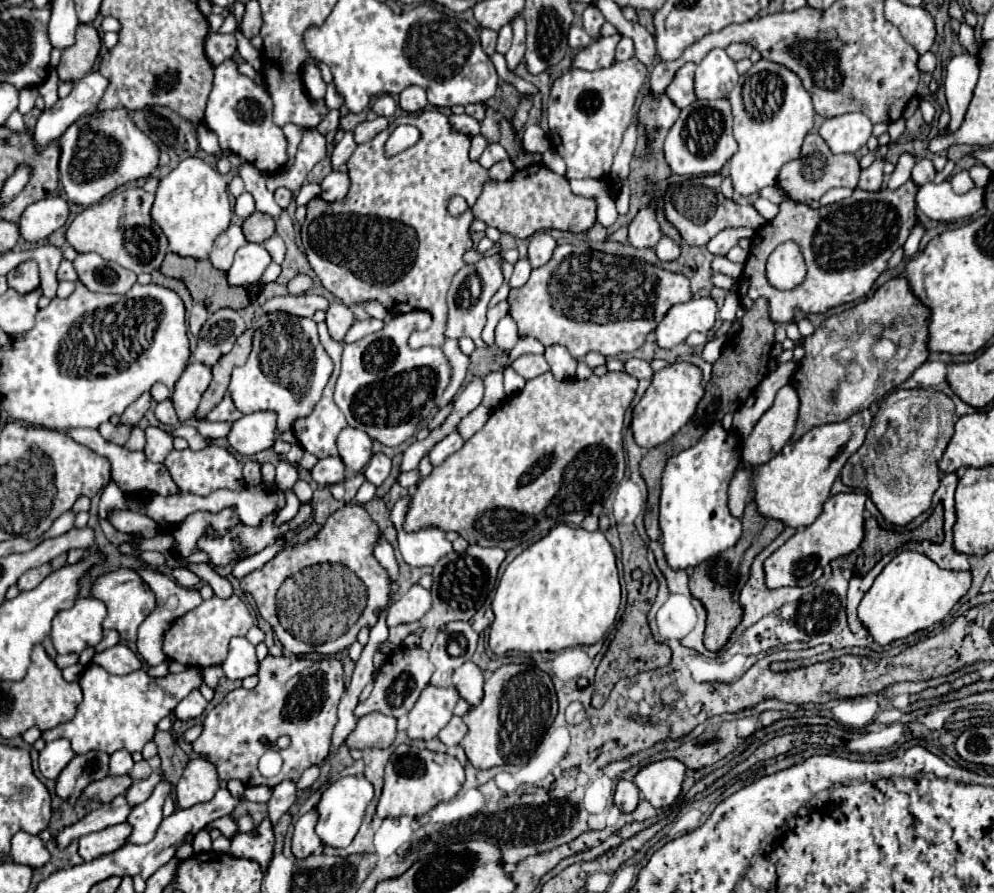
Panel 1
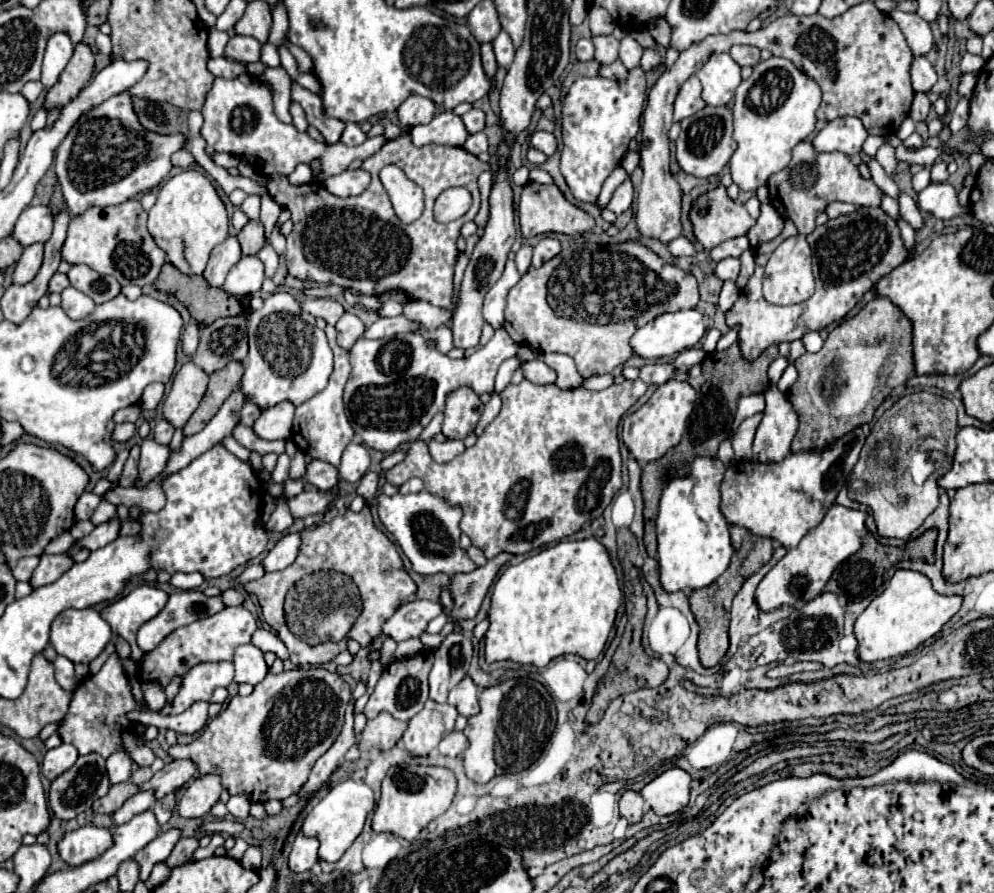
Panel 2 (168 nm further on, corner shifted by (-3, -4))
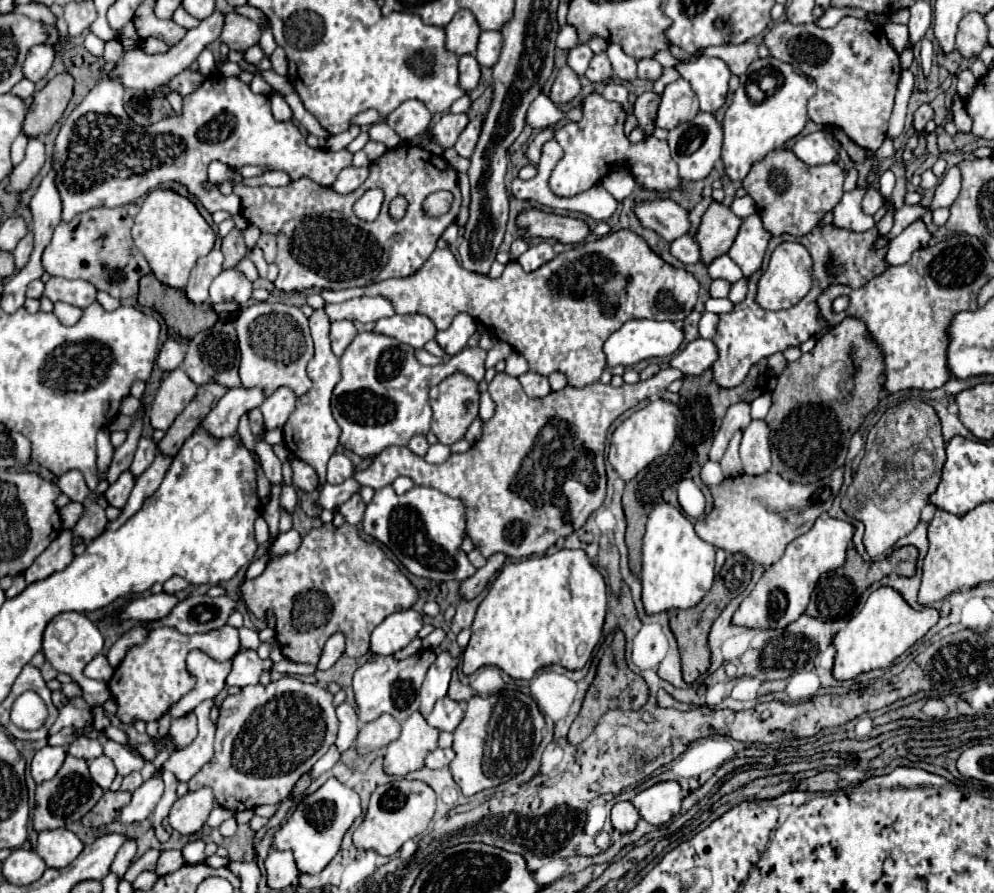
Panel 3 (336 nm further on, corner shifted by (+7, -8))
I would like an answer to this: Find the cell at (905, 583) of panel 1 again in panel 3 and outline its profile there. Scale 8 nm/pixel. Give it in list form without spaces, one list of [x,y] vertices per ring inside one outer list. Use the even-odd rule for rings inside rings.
[[[880,587],[876,589],[864,609],[854,615],[844,629],[840,629],[834,635],[834,647],[836,647],[836,657],[834,657],[834,669],[832,675],[838,681],[848,681],[854,679],[860,673],[872,671],[872,669],[886,669],[892,665],[896,657],[900,657],[908,647],[912,647],[918,639],[922,639],[930,627],[936,625],[938,621],[938,611],[936,609],[912,609],[902,601],[902,595],[890,587]]]

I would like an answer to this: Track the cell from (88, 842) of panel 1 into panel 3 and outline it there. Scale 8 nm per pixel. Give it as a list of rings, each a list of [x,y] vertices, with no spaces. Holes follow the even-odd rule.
[[[50,829],[38,833],[36,853],[48,867],[62,869],[62,865],[70,865],[70,861],[74,861],[82,849],[82,841],[68,829]]]

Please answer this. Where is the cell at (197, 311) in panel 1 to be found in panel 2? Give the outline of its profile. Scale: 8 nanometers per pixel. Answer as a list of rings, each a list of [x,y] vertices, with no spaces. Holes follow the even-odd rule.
[[[190,321],[182,333],[182,349],[186,355],[192,355],[198,347],[198,335],[200,335],[200,327],[196,321]]]

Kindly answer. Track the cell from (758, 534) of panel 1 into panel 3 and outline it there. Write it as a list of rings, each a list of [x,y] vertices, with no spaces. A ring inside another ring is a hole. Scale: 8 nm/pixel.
[[[740,553],[736,555],[728,555],[726,563],[722,565],[722,571],[716,575],[714,585],[710,589],[710,593],[694,607],[694,609],[686,609],[686,611],[668,611],[668,619],[670,619],[670,629],[676,637],[678,649],[680,649],[680,661],[682,661],[682,677],[686,683],[694,683],[700,675],[704,675],[710,667],[710,649],[706,645],[706,637],[710,631],[710,625],[714,623],[714,619],[718,617],[718,613],[722,613],[722,609],[738,595],[742,593],[752,577],[752,561],[746,561],[746,557],[742,557]]]

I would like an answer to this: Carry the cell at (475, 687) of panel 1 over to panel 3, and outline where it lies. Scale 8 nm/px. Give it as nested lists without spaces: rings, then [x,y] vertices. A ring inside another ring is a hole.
[[[444,697],[434,705],[434,711],[426,717],[426,723],[438,731],[454,731],[464,717],[464,711],[460,703],[452,701],[450,697]]]

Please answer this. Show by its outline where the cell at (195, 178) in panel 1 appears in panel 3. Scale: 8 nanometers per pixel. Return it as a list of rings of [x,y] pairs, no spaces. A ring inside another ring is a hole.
[[[152,191],[140,207],[140,213],[134,217],[132,237],[136,247],[146,257],[154,277],[174,289],[184,289],[188,283],[188,275],[196,265],[198,257],[206,255],[214,247],[214,231],[198,213],[194,203],[186,197],[180,197],[174,191]]]

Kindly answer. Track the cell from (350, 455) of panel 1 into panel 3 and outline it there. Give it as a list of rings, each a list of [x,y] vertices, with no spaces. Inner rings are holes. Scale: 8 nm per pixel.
[[[334,453],[328,461],[328,483],[342,483],[354,475],[354,465],[342,453]]]

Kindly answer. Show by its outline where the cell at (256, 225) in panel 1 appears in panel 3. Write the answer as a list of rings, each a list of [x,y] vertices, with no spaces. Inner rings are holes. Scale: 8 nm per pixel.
[[[232,229],[222,239],[222,253],[224,253],[224,269],[232,269],[238,265],[240,259],[246,257],[246,245],[240,229]]]

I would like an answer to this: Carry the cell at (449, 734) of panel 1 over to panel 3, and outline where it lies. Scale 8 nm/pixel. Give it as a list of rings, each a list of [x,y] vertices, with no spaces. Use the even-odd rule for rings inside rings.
[[[436,749],[434,753],[430,753],[430,757],[426,757],[426,767],[428,769],[442,769],[442,767],[448,767],[452,759],[454,759],[452,749]]]

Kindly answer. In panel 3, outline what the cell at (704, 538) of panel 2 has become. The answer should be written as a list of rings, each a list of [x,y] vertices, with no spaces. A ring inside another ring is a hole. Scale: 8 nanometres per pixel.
[[[656,505],[648,517],[644,547],[642,547],[642,603],[646,615],[656,615],[670,609],[690,609],[702,601],[710,591],[714,581],[714,547],[706,545],[696,533],[686,515],[680,515],[680,509],[672,505]]]

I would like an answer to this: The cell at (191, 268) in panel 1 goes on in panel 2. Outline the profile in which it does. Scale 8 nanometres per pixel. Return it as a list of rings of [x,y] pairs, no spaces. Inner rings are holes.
[[[166,263],[156,281],[160,291],[176,295],[198,321],[198,325],[210,325],[220,317],[232,317],[242,313],[240,301],[220,287],[208,285],[204,275],[184,275],[172,263]]]

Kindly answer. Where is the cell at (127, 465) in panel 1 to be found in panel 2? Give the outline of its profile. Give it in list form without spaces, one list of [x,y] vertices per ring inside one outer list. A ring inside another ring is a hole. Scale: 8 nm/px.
[[[132,447],[130,449],[130,457],[124,465],[124,471],[122,471],[122,477],[118,481],[120,487],[136,487],[138,483],[138,463],[140,463],[140,447]]]

